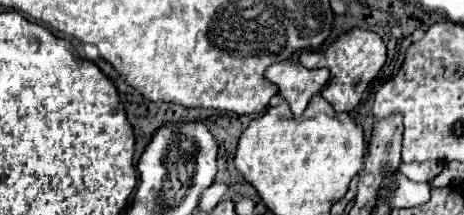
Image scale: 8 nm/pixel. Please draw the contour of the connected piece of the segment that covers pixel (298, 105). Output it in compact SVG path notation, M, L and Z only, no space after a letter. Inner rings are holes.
M280 62L266 70L266 78L280 88L280 96L290 104L294 116L300 116L310 98L316 96L330 78L330 70L308 70L302 64Z

